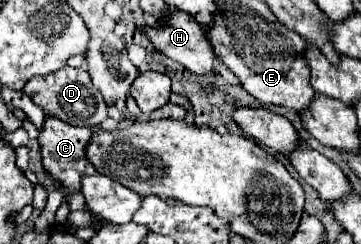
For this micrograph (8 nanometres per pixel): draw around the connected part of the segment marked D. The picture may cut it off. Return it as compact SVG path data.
M64 66L44 78L36 78L30 80L24 86L24 94L28 94L34 104L38 104L46 116L54 116L58 120L64 120L68 124L74 126L86 126L86 128L94 128L98 126L106 114L108 114L108 106L104 104L104 98L100 96L100 90L92 84L90 74L84 68L70 68Z

